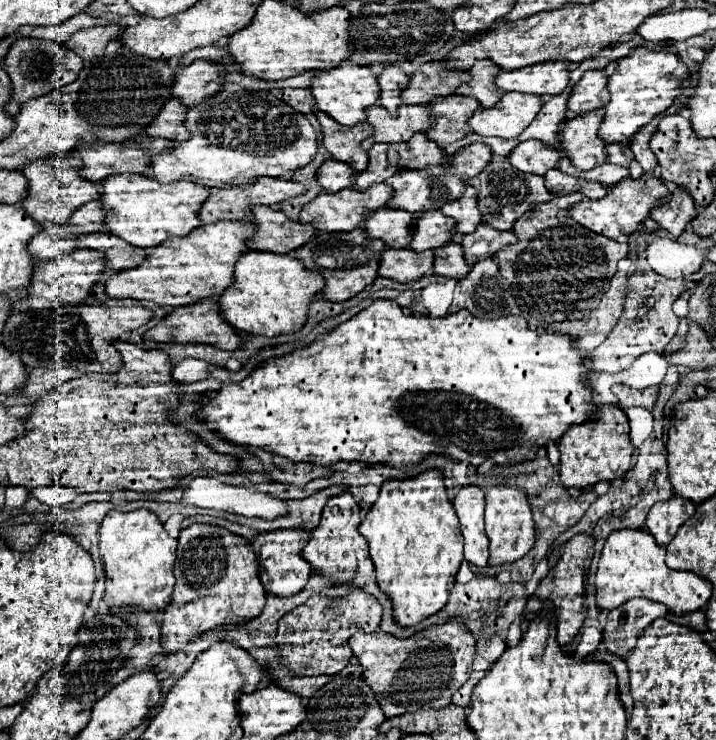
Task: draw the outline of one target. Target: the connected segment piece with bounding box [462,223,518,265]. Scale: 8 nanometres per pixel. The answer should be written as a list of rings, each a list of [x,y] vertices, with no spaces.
[[[480,225],[474,233],[464,235],[462,247],[464,247],[464,257],[470,265],[478,263],[480,259],[494,257],[500,249],[506,245],[514,245],[518,239],[512,231],[498,231],[488,225]]]

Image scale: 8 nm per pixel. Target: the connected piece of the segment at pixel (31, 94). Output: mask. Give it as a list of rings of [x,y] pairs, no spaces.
[[[20,39],[12,45],[8,57],[4,59],[4,67],[12,79],[12,101],[6,107],[6,115],[16,117],[22,103],[46,95],[58,87],[64,87],[68,83],[72,83],[80,69],[82,69],[82,59],[70,51],[64,45],[58,45],[54,41],[44,41],[44,39]]]

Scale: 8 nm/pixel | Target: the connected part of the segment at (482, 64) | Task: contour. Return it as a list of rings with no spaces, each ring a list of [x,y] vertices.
[[[478,61],[478,65],[474,65],[470,69],[470,75],[474,81],[466,83],[462,89],[462,95],[470,95],[476,97],[480,101],[482,107],[494,107],[498,103],[498,99],[502,99],[502,91],[498,91],[498,87],[494,87],[494,79],[498,77],[502,69],[492,63],[492,61]]]

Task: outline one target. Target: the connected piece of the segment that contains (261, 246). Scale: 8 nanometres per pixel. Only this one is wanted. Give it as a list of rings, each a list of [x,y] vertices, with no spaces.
[[[254,207],[254,219],[258,231],[248,241],[250,249],[282,255],[306,245],[316,235],[316,227],[310,227],[310,223],[290,221],[284,213],[270,207]]]

